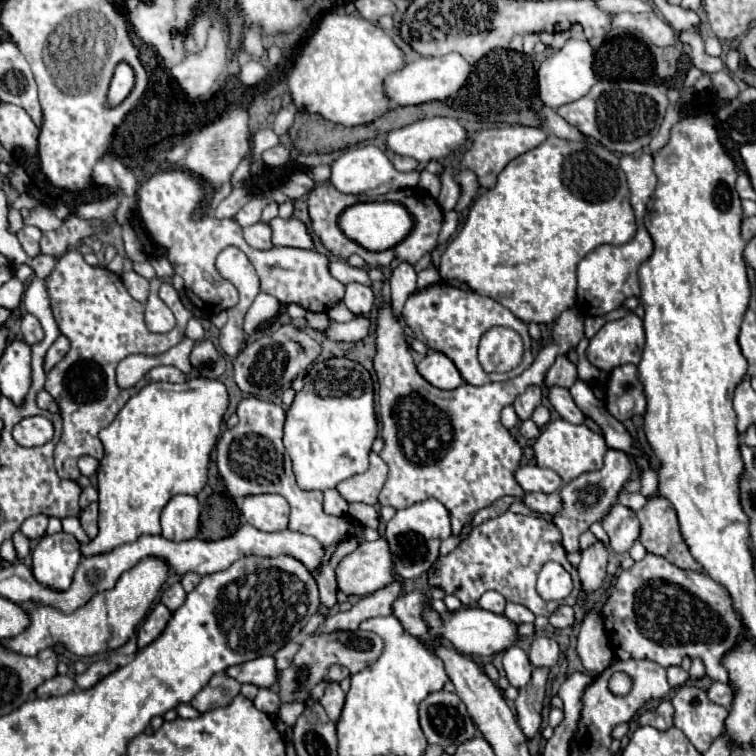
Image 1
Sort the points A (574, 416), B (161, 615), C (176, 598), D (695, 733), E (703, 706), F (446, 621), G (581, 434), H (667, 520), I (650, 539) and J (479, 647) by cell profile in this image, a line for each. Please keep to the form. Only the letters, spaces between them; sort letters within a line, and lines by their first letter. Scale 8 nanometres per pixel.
A
B
C
D E
F J
G
H I

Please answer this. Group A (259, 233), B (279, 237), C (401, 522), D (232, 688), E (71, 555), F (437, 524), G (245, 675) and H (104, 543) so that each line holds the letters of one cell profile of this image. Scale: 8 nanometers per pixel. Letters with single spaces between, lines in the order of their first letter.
A
B
C F
D
E
G
H

